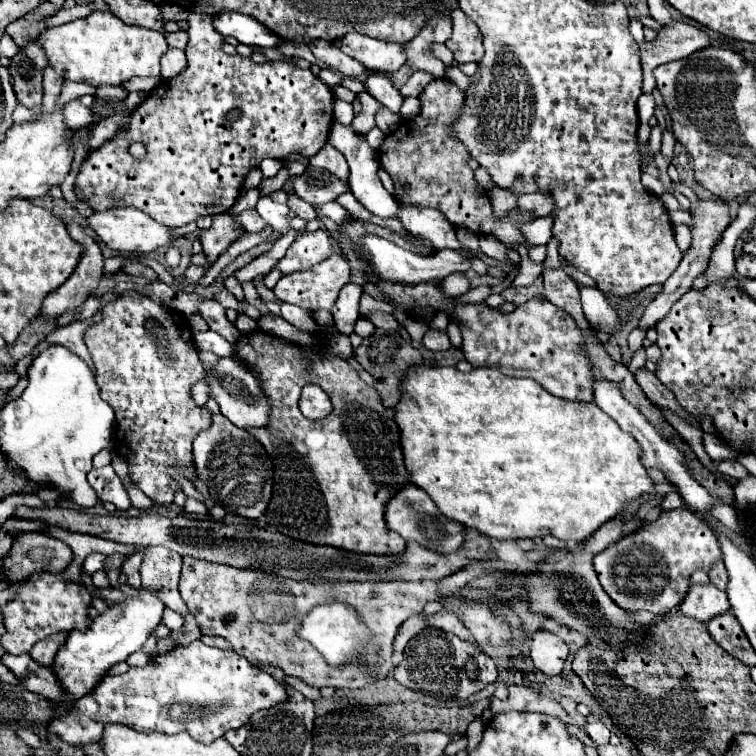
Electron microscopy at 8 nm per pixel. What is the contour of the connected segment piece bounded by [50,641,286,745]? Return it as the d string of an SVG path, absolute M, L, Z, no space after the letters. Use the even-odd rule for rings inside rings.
M194 641L186 647L178 645L166 655L158 655L156 661L150 661L142 669L130 667L124 675L102 677L94 691L80 697L72 713L54 719L50 729L72 745L100 741L104 727L110 723L122 723L146 733L162 731L174 735L190 731L196 741L208 745L226 731L248 723L254 711L268 709L284 699L284 687L266 671L250 665L248 659L236 651L206 647L202 641ZM174 703L194 707L196 711L186 717L188 721L176 721L170 717Z

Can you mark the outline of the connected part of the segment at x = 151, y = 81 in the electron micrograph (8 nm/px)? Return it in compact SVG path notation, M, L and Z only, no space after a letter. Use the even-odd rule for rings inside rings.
M144 77L144 79L130 79L126 81L126 85L122 85L128 91L146 91L150 93L154 87L158 87L158 79L156 77Z

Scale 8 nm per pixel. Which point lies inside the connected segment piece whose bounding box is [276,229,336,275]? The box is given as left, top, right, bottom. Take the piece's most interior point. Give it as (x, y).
(310, 247)

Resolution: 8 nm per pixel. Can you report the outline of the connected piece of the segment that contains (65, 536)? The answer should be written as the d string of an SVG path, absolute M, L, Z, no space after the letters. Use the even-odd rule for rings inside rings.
M48 527L48 529L44 529L42 533L52 535L52 537L65 542L72 549L74 553L73 566L67 567L62 574L64 578L82 585L84 584L81 581L79 569L82 566L85 558L90 554L100 553L110 555L117 552L124 555L132 555L138 549L133 545L119 546L119 544L116 544L116 542L113 541L105 540L88 534L70 532L59 527Z

